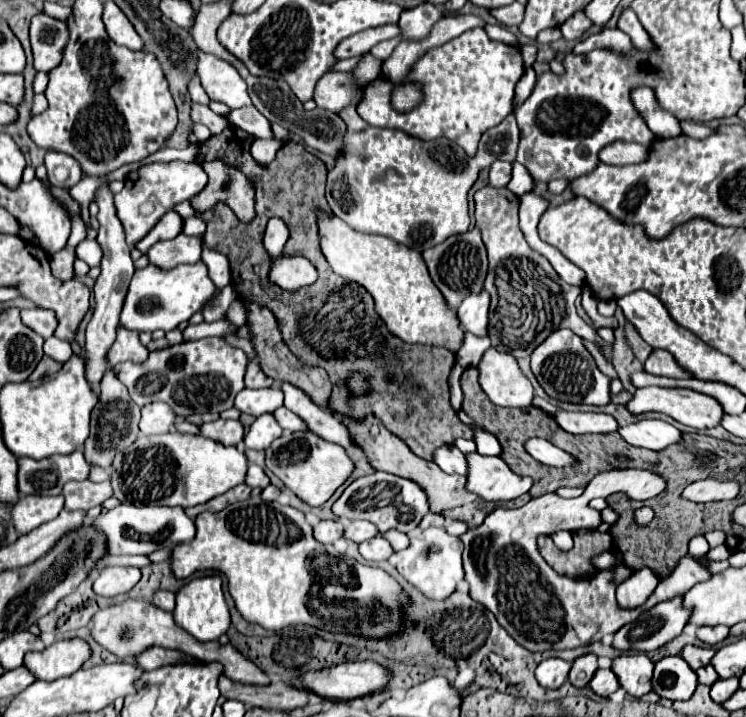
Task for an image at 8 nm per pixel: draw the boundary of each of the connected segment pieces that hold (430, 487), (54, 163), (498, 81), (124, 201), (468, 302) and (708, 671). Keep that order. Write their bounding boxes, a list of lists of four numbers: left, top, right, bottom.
[[343,417,531,527],[45,151,83,189],[357,29,523,157],[115,161,207,247],[457,291,489,337],[695,665,719,687]]

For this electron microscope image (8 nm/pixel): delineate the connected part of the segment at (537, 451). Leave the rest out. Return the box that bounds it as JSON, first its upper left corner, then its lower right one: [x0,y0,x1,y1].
[525,439,579,467]

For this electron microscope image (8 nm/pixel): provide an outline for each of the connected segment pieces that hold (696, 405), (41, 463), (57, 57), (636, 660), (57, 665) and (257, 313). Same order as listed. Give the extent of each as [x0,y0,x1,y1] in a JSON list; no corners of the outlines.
[[627,387,725,429],[19,449,91,495],[31,13,69,71],[611,655,653,699],[25,639,91,681],[247,303,331,407]]

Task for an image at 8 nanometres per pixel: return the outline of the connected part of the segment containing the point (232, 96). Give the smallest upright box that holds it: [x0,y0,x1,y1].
[197,53,253,109]

